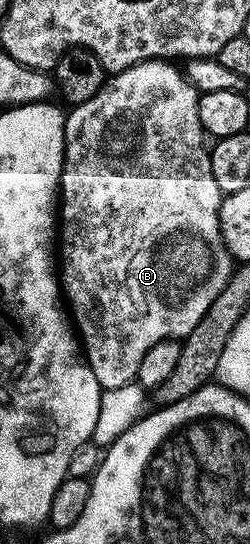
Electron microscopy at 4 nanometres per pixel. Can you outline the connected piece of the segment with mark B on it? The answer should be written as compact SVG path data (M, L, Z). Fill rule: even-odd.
M159 58L146 60L143 64L134 64L122 72L115 72L95 96L88 98L88 102L73 105L66 116L66 155L62 157L60 185L60 287L72 323L80 337L85 358L102 389L131 383L137 377L140 358L144 358L144 354L148 354L152 346L162 340L181 341L188 335L196 326L196 322L200 322L200 318L208 314L208 306L216 302L216 294L224 290L232 271L232 257L222 241L218 221L218 208L222 204L224 193L220 186L216 186L216 178L212 174L208 137L202 130L198 113L200 93L186 79L181 67L173 68L170 64L173 63L169 59Z

